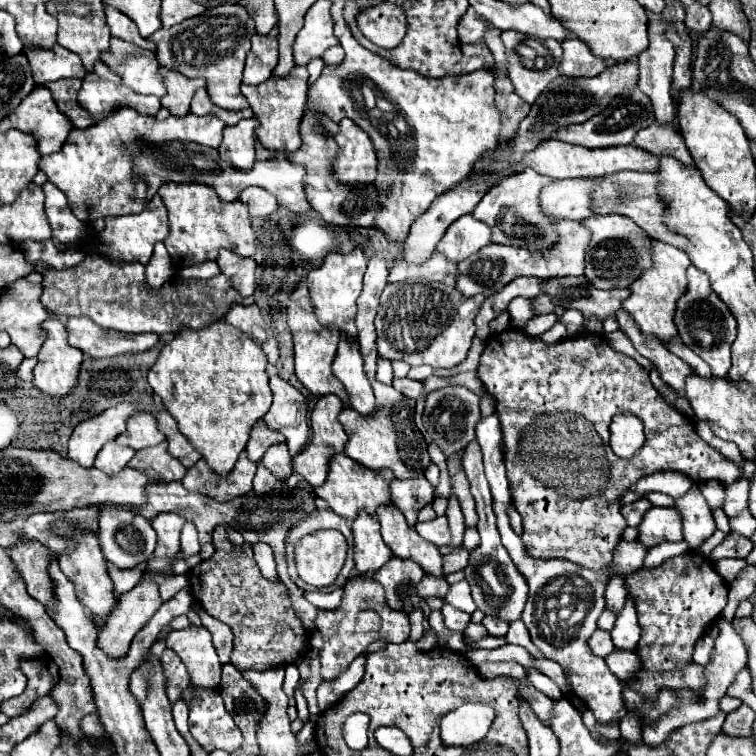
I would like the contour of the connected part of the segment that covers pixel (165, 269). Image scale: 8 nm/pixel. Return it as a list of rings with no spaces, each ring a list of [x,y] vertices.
[[[158,242],[154,248],[154,254],[152,254],[152,260],[146,264],[148,284],[152,288],[160,288],[164,282],[172,280],[172,276],[174,276],[172,258],[168,256],[168,250],[164,248],[164,244]]]

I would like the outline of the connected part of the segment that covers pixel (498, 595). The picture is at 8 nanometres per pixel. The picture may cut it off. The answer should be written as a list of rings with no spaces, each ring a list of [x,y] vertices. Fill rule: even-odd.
[[[472,440],[466,450],[464,450],[464,458],[462,458],[462,466],[466,470],[466,476],[470,480],[470,490],[472,496],[478,504],[478,532],[482,538],[482,544],[470,552],[470,562],[464,568],[466,572],[466,580],[472,588],[472,598],[476,602],[476,606],[490,614],[490,616],[498,616],[504,618],[508,622],[514,622],[522,616],[524,604],[528,600],[528,584],[524,580],[524,576],[518,572],[518,568],[512,564],[512,558],[508,556],[506,548],[500,542],[500,534],[496,528],[496,514],[492,510],[492,494],[488,488],[488,480],[484,476],[484,464],[482,464],[482,450],[480,444],[476,444],[476,440]]]

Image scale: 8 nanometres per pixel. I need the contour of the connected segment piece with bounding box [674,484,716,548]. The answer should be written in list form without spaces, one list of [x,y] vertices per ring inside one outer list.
[[[696,484],[684,496],[676,498],[674,508],[684,516],[684,542],[688,542],[690,548],[698,548],[698,544],[714,534],[716,522],[712,518],[712,510]]]

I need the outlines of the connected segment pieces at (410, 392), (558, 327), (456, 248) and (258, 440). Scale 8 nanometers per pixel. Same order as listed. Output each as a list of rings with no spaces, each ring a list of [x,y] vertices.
[[[394,378],[392,380],[392,386],[398,392],[402,392],[404,396],[408,396],[408,398],[422,396],[422,382],[416,382],[416,380],[410,380],[410,378]]]
[[[556,322],[548,332],[544,332],[542,336],[540,336],[540,340],[544,340],[544,344],[556,344],[556,342],[560,342],[560,340],[566,340],[566,328],[560,324],[560,322]]]
[[[467,214],[448,227],[436,250],[444,254],[450,262],[460,262],[488,244],[490,228],[484,222],[472,218],[472,214]]]
[[[258,420],[258,424],[252,428],[252,434],[250,434],[250,440],[248,440],[248,446],[246,446],[246,452],[248,452],[248,458],[252,462],[260,462],[264,452],[276,444],[276,442],[284,442],[284,436],[280,436],[278,432],[270,430],[264,420]]]

